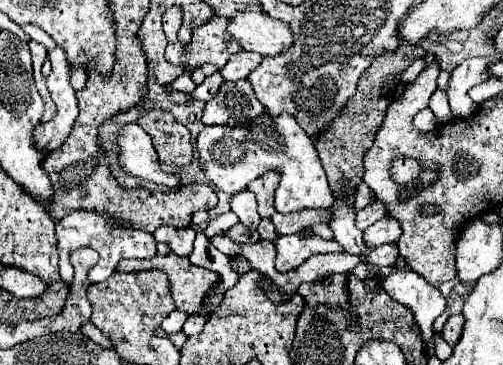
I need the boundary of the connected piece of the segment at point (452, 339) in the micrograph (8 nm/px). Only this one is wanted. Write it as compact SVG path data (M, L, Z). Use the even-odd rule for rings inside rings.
M463 314L449 316L449 320L445 322L443 332L441 332L441 336L445 338L447 344L451 344L451 346L457 344L457 340L461 338L461 332L463 332L463 324L465 324L465 316Z

